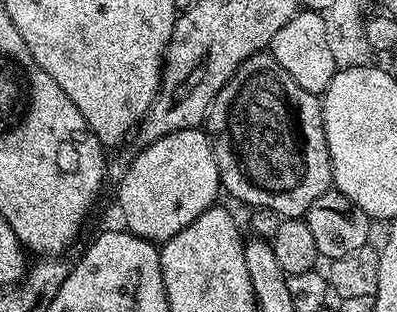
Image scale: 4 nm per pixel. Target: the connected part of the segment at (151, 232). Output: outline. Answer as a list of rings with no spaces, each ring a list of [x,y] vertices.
[[[203,129],[179,130],[147,143],[144,151],[133,160],[120,182],[120,214],[124,217],[123,225],[132,234],[144,238],[147,242],[163,244],[169,242],[178,232],[182,232],[202,212],[217,205],[216,193],[221,193],[220,169],[216,163],[216,153],[212,151],[212,139]]]

